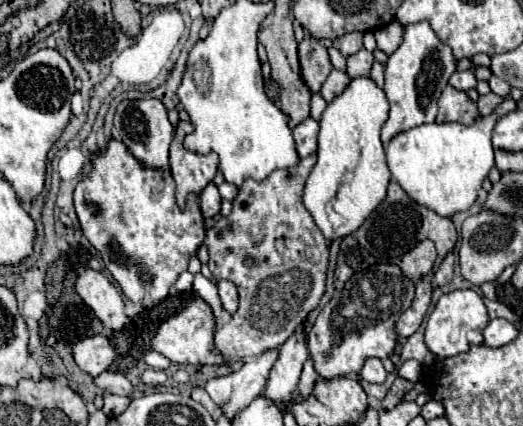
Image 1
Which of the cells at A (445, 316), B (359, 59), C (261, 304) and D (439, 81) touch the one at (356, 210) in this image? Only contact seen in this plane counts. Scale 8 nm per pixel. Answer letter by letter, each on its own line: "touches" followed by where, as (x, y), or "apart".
A: apart
B: touches (360, 76)
C: touches (307, 209)
D: touches (387, 115)

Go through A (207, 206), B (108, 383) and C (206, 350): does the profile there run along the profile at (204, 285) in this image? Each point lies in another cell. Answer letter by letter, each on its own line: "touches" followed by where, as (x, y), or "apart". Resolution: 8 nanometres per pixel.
A: apart
B: apart
C: touches (207, 305)

